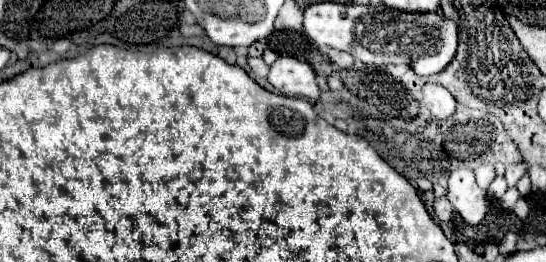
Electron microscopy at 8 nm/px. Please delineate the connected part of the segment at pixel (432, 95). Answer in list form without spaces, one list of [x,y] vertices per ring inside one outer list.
[[[425,84],[423,86],[423,102],[431,110],[431,114],[437,118],[453,116],[455,108],[457,108],[457,102],[451,96],[451,92],[447,92],[439,84]]]

